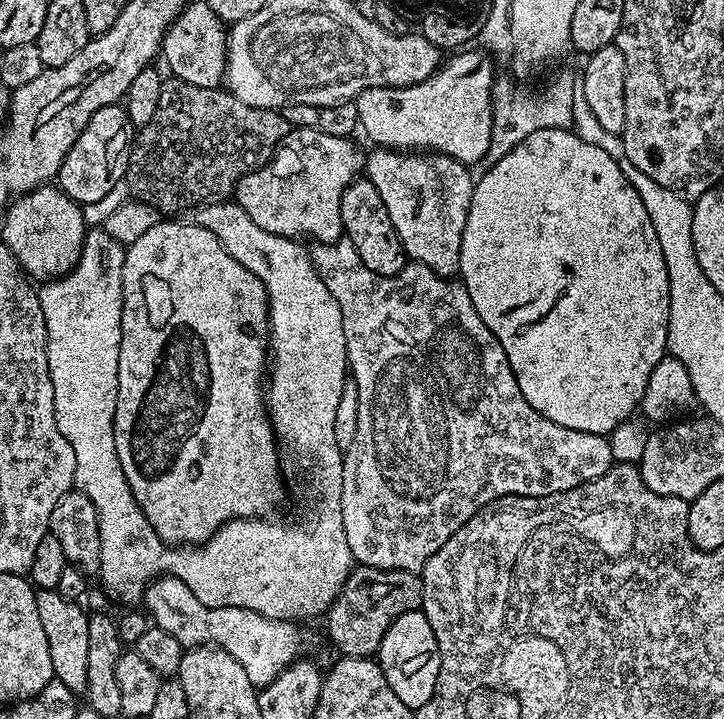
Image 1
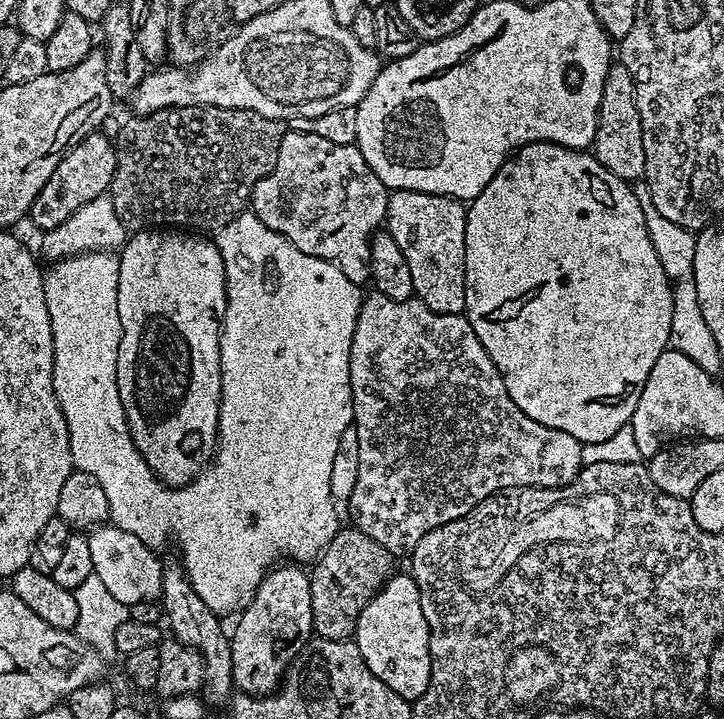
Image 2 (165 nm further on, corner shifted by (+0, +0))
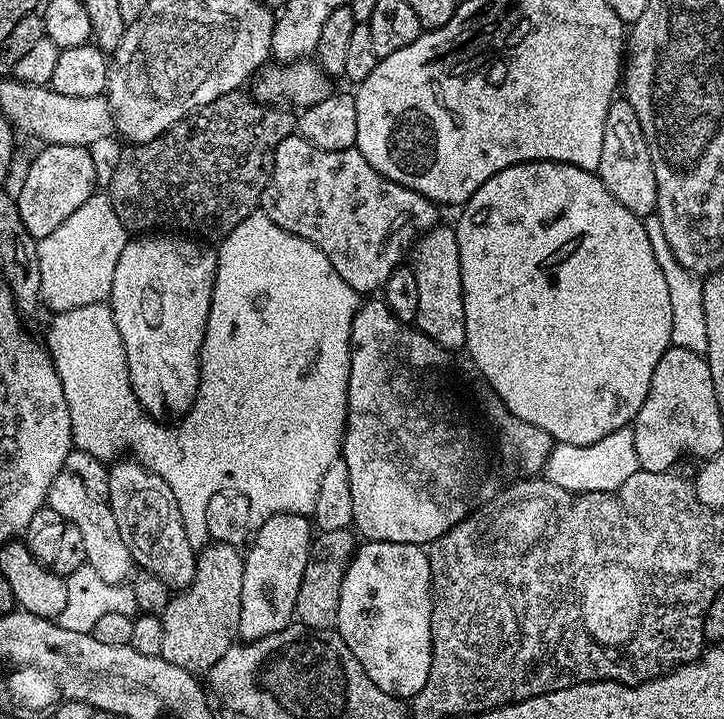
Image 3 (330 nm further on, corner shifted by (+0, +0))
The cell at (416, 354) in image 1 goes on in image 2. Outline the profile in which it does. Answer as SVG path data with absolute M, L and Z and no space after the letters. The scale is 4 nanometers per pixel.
M375 290L363 297L358 326L354 326L354 338L350 346L350 386L352 387L352 419L358 430L358 479L354 485L354 494L346 502L346 508L352 515L351 523L362 534L370 534L378 546L386 546L393 557L411 554L414 546L430 534L430 530L438 530L438 526L446 526L446 522L454 522L462 518L474 506L478 506L488 496L497 495L505 490L517 488L560 488L569 484L580 473L584 464L582 450L584 445L578 438L570 438L570 434L562 434L562 430L554 430L542 426L542 422L534 422L510 398L490 354L486 354L486 346L478 342L478 334L474 334L474 326L470 326L467 315L438 314L430 310L418 299L394 302L394 298L386 298L386 294Z

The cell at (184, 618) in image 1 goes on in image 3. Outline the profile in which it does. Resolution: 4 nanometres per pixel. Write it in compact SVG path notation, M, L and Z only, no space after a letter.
M67 470L60 472L54 478L54 482L48 491L46 506L50 510L58 510L66 522L78 526L82 533L82 539L86 542L86 558L88 565L94 568L95 573L109 586L120 584L133 575L134 565L132 555L122 542L122 533L118 530L118 522L114 522L114 510L110 510L107 499L90 494L86 486L82 486L82 478L78 478Z

